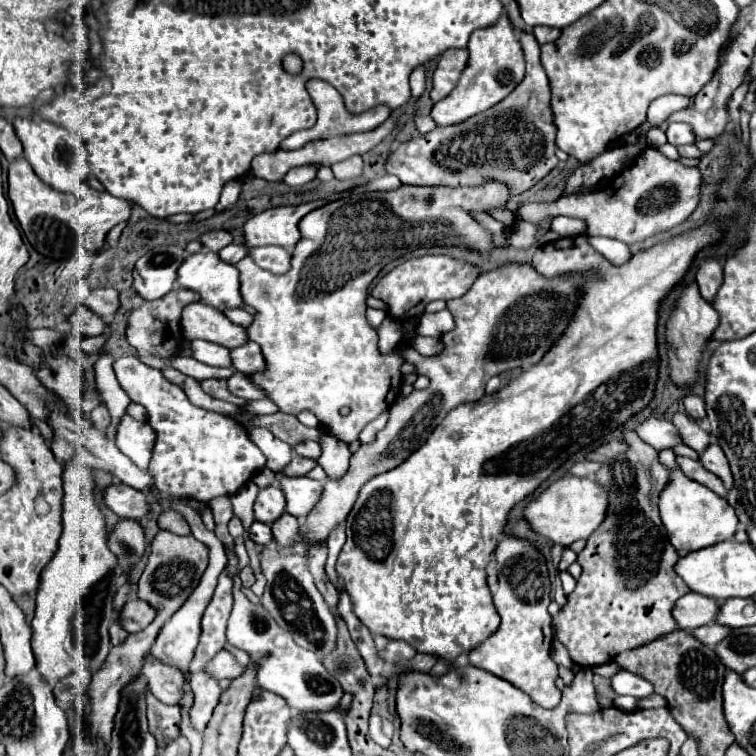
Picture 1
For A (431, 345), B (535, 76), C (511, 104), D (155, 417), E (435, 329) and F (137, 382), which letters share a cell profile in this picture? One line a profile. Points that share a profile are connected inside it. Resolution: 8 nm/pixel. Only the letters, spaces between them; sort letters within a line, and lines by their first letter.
A
B C
D F
E

